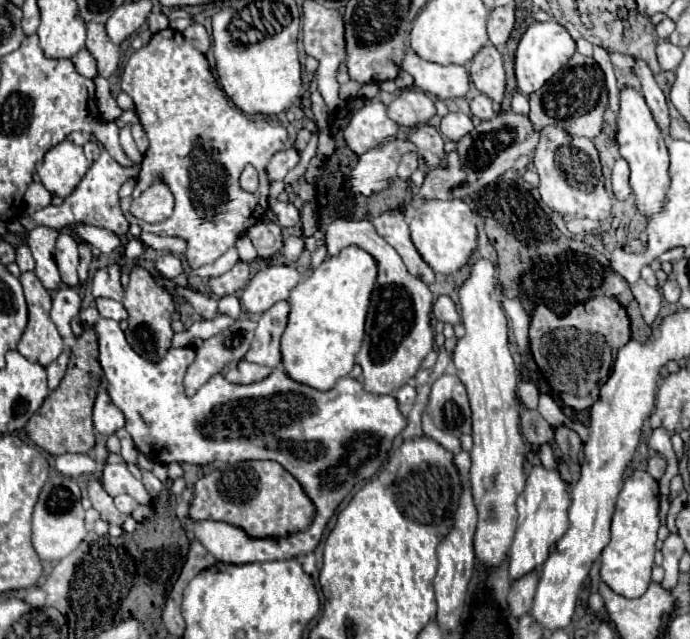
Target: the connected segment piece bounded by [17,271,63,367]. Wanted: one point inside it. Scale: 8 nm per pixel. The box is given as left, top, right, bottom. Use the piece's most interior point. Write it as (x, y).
(41, 342)

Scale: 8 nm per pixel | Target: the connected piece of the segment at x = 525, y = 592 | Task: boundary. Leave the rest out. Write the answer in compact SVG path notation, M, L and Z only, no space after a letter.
M533 573L533 577L521 577L521 581L511 583L507 603L509 603L509 613L513 617L519 619L529 613L529 605L533 605L535 587L537 587L537 573Z

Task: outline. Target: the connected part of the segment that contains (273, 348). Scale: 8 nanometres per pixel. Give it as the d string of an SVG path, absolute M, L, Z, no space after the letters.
M279 301L269 311L265 311L257 321L253 347L249 349L249 353L243 359L271 367L271 369L281 367L279 339L287 327L287 317L289 317L287 301Z

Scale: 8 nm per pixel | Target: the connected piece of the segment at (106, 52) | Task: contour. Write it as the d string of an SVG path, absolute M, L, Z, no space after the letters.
M87 23L87 49L97 59L99 75L111 77L111 73L119 65L121 47L109 39L105 31L105 23Z

